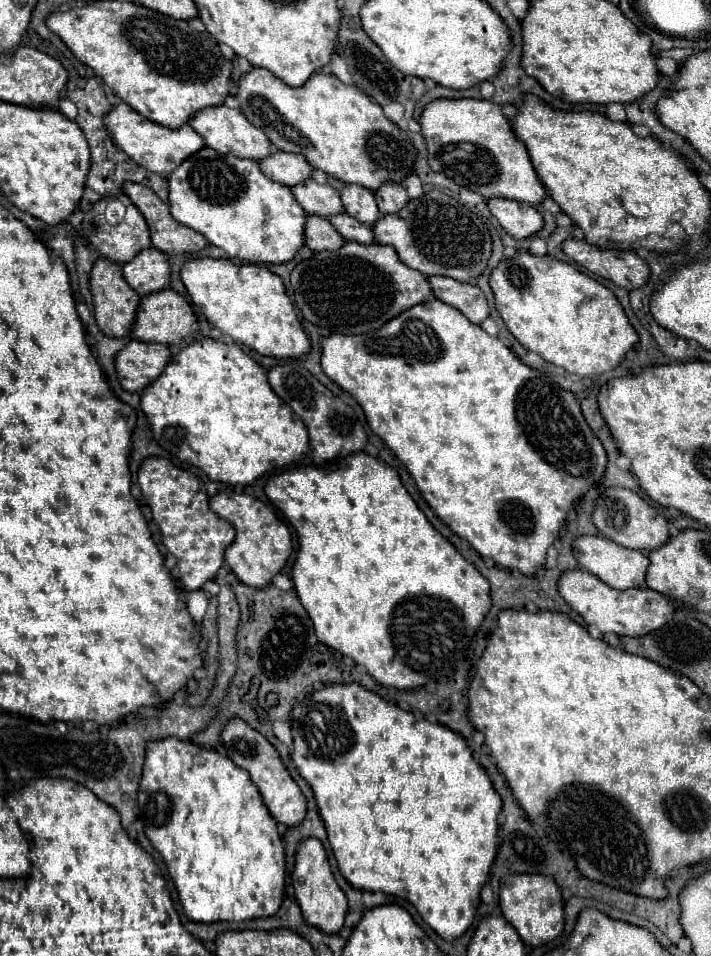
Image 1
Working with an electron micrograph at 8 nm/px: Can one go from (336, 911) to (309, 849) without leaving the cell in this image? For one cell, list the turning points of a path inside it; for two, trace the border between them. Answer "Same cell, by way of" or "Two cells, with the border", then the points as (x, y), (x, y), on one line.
Same cell, by way of (323, 896), (319, 859)

